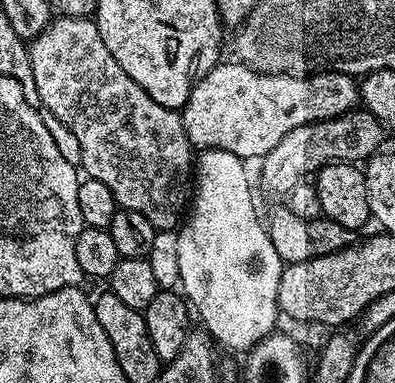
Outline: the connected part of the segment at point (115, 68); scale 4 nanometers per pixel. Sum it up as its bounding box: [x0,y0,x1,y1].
[27,16,195,231]

